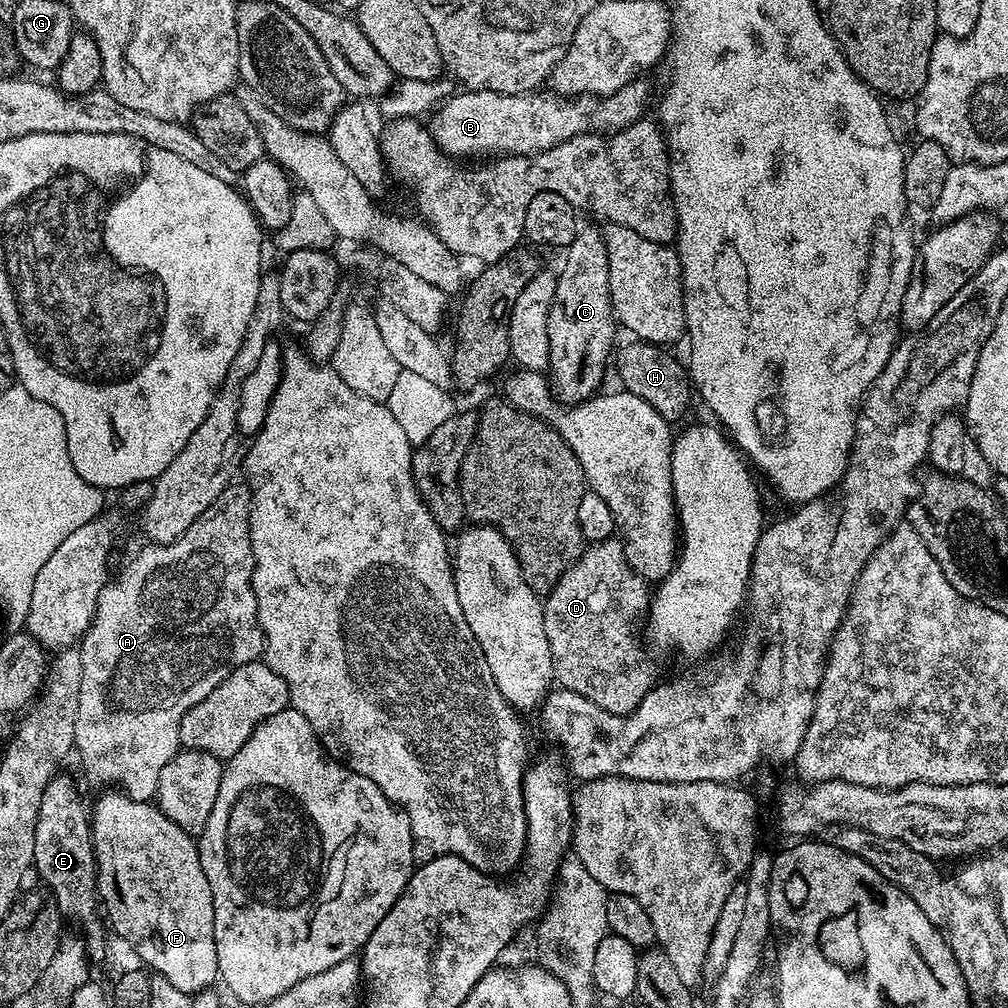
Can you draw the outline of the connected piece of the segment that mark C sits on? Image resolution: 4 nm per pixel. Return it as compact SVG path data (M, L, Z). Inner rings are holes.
M599 227L584 228L577 231L563 253L564 265L558 268L556 277L556 293L548 319L548 341L550 342L550 358L547 371L553 394L564 405L581 404L601 391L600 383L604 380L604 371L609 371L610 361L614 356L612 339L618 333L616 316L612 312L610 298L610 258L606 258L606 242L604 233Z

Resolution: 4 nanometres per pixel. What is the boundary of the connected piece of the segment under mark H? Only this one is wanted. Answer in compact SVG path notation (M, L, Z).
M631 342L624 349L617 351L614 356L614 372L620 375L623 391L637 395L643 402L648 402L669 422L683 414L694 400L694 385L690 379L690 373L683 363L680 364L671 356L667 347L659 344L646 344L643 342Z

